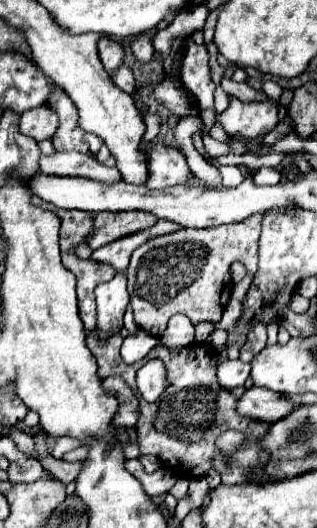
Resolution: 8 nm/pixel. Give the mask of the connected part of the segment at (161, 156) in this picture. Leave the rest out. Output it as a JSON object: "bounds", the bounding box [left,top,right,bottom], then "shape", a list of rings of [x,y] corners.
{"bounds":[146,142,190,190],"shape":[[[160,142],[152,144],[148,150],[148,170],[146,186],[152,190],[186,184],[190,178],[190,168],[184,154]]]}

